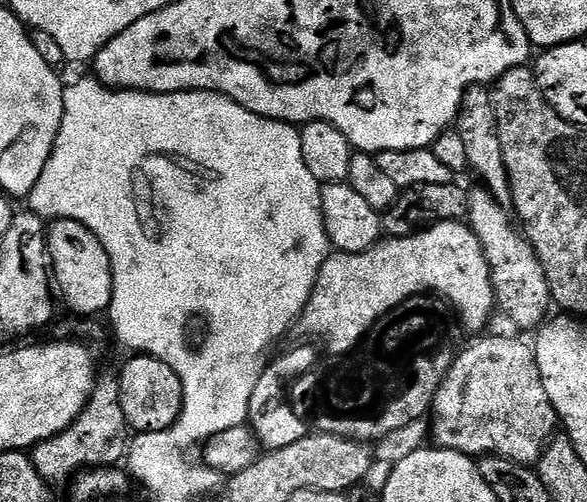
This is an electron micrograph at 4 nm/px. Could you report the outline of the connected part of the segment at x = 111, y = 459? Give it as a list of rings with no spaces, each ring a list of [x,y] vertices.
[[[114,374],[98,376],[95,384],[95,392],[91,395],[91,402],[84,411],[61,434],[54,435],[52,439],[46,439],[36,447],[30,448],[31,463],[37,469],[37,473],[49,485],[55,483],[66,484],[79,471],[85,471],[88,467],[114,467],[124,462],[129,451],[129,428],[125,421],[125,413],[121,409],[119,400],[119,381]]]

